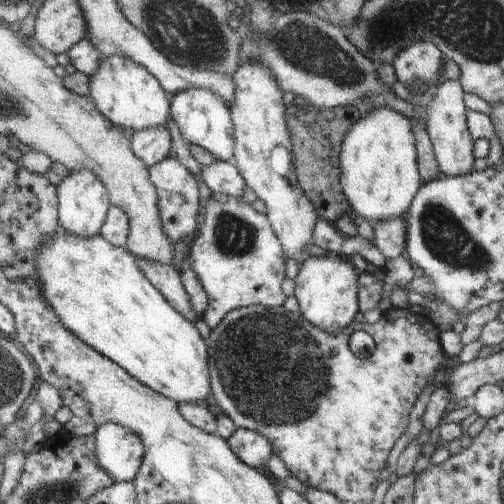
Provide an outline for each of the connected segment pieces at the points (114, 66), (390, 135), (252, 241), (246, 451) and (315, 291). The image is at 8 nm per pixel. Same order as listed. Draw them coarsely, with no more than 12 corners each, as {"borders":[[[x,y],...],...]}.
{"borders":[[[125,56],[102,57],[89,96],[113,123],[165,126],[160,83]],[[389,106],[350,126],[340,184],[371,224],[422,185],[411,120]],[[243,194],[207,197],[189,251],[214,330],[282,307],[285,252]],[[239,427],[227,440],[249,467],[272,456],[269,440]],[[338,253],[308,257],[299,312],[332,334],[359,318],[357,273]]]}

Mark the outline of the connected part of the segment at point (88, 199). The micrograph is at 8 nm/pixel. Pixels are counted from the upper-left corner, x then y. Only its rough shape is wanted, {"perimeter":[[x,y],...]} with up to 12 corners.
{"perimeter":[[88,169],[57,186],[59,226],[97,235],[111,202]]}

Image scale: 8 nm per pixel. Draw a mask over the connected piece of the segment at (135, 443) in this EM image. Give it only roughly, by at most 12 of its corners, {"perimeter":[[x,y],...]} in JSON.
{"perimeter":[[116,423],[93,434],[99,467],[116,483],[136,478],[141,436]]}

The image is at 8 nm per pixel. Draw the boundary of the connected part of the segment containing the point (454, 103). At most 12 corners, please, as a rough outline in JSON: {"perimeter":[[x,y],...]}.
{"perimeter":[[459,79],[437,83],[425,129],[448,177],[474,171]]}

